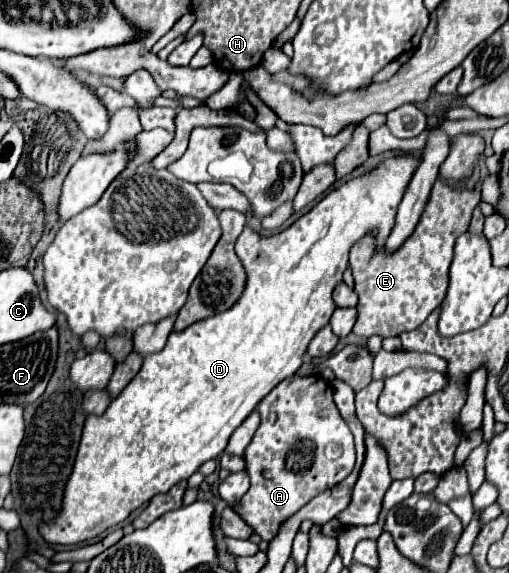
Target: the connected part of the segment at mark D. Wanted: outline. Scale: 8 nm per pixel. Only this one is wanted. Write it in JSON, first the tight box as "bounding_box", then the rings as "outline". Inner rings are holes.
{"bounding_box":[43,153,421,545],"outline":[[[415,153],[385,159],[373,171],[333,189],[289,229],[273,237],[261,237],[249,227],[243,229],[235,243],[235,253],[247,273],[241,297],[231,309],[193,323],[181,333],[173,331],[159,353],[143,359],[141,371],[119,397],[111,401],[107,411],[99,419],[87,417],[75,467],[67,481],[63,515],[59,515],[55,523],[43,527],[43,539],[59,545],[75,545],[93,539],[101,531],[125,521],[133,509],[147,503],[153,495],[169,491],[171,485],[189,479],[205,461],[223,453],[231,433],[279,381],[291,377],[301,367],[307,343],[329,323],[335,311],[331,293],[343,283],[343,273],[349,269],[351,247],[371,233],[375,235],[377,249],[385,245],[395,227],[397,207],[419,161],[421,155]]]}

